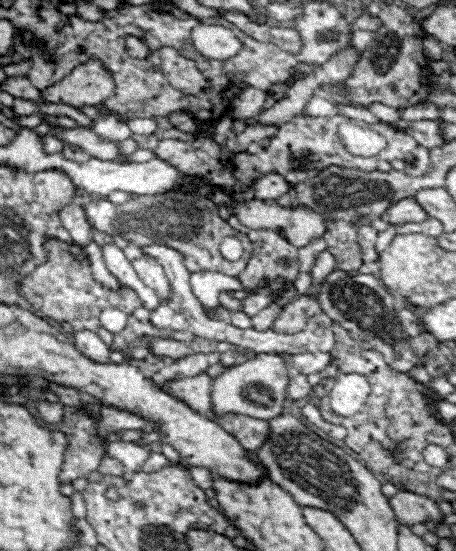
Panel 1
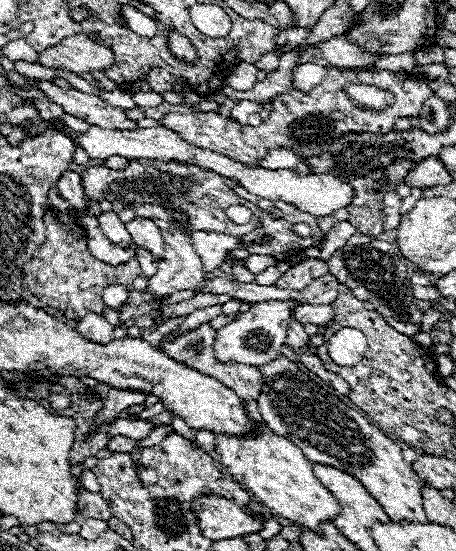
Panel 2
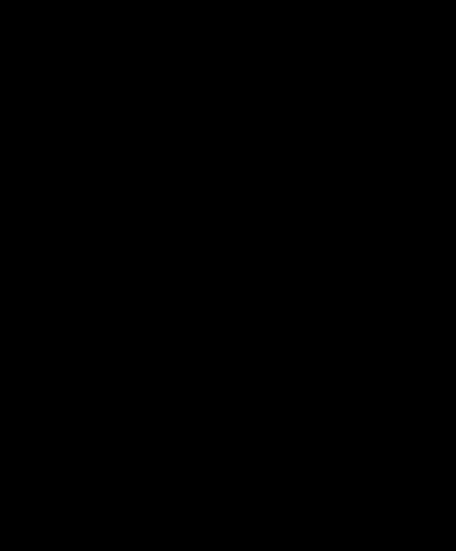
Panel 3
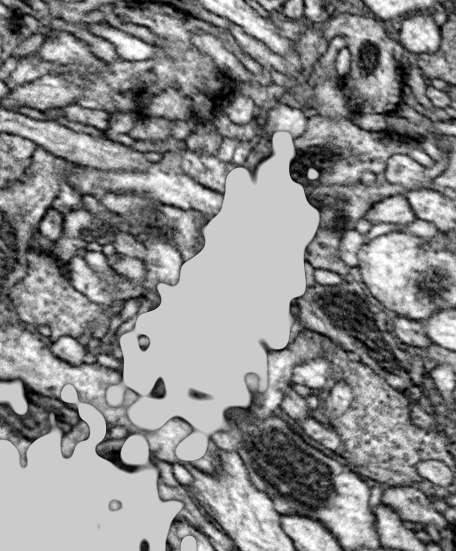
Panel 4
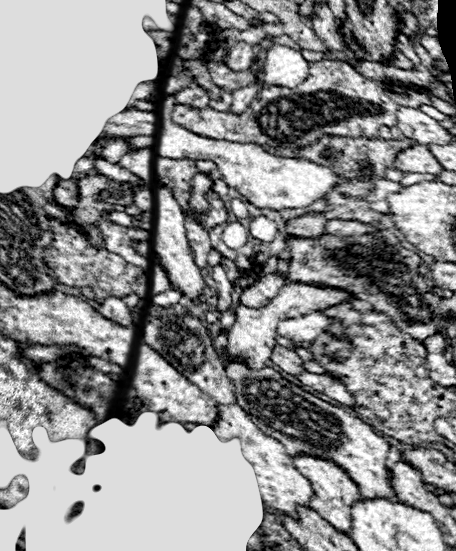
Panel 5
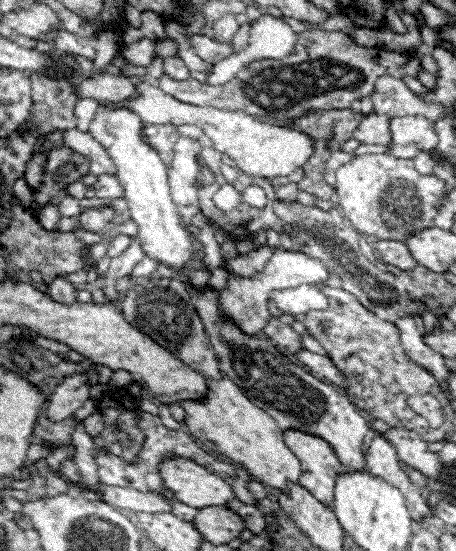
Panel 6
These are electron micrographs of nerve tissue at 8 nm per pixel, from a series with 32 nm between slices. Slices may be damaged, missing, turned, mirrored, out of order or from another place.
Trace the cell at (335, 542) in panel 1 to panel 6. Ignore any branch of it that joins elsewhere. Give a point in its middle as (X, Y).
(319, 467)

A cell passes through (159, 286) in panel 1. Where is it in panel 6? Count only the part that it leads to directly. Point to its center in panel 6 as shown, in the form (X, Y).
(106, 186)

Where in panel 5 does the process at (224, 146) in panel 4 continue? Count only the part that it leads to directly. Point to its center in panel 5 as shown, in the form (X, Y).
(225, 103)

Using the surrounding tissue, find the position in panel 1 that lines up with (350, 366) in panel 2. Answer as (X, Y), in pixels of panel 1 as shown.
(352, 413)

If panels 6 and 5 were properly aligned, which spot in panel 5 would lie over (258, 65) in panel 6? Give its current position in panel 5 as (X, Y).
(270, 94)

